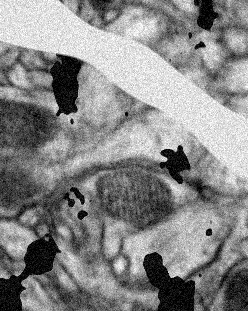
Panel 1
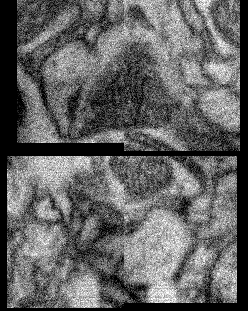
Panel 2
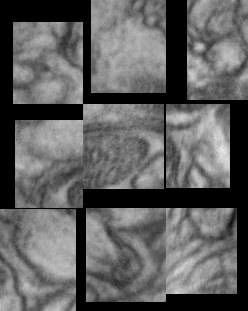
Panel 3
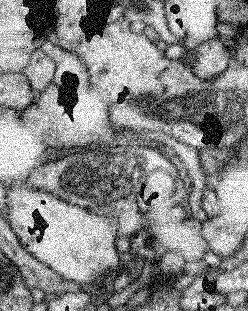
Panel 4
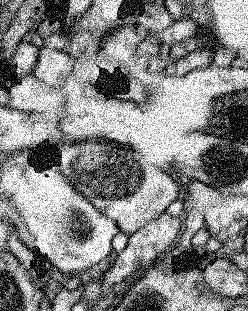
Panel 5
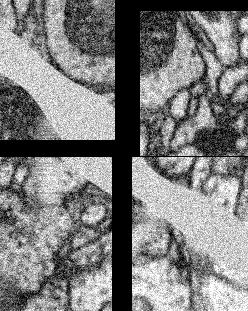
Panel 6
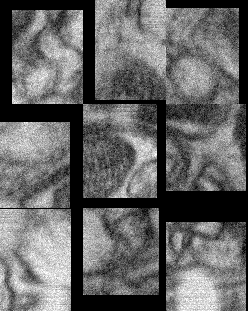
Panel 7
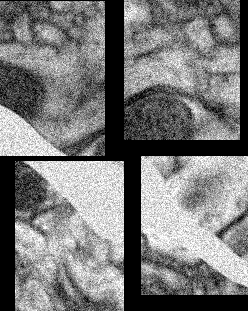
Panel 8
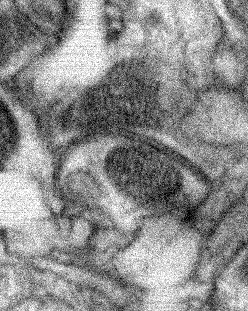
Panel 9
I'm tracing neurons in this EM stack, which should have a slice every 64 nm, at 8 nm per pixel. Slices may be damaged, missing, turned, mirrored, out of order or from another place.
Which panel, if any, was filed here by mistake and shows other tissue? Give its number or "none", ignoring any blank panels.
6

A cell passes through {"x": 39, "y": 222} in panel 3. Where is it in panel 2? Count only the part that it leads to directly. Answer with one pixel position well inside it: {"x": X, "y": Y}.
{"x": 156, "y": 253}

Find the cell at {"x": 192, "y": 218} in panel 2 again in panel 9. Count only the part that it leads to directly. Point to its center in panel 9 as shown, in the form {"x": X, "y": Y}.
{"x": 206, "y": 214}

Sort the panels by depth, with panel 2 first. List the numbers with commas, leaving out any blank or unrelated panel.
2, 9, 7, 3, 4, 1, 8, 5

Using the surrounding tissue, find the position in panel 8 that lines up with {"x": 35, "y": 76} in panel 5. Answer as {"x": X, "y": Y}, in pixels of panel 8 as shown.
{"x": 213, "y": 44}

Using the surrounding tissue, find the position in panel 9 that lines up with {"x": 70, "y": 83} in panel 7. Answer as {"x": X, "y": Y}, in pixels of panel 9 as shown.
{"x": 190, "y": 77}

